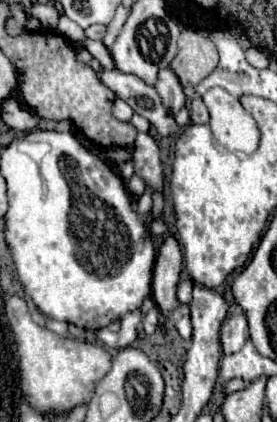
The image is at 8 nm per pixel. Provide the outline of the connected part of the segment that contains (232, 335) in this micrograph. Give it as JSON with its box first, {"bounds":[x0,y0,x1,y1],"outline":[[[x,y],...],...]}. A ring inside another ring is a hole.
{"bounds":[220,312,248,354],"outline":[[[242,312],[230,316],[222,324],[220,344],[222,344],[224,354],[234,354],[236,350],[240,350],[240,346],[244,346],[244,342],[246,342],[246,330],[248,330],[248,322],[246,322],[246,316]]]}

